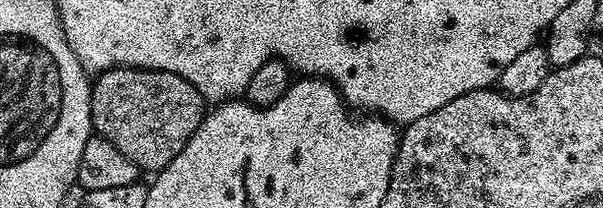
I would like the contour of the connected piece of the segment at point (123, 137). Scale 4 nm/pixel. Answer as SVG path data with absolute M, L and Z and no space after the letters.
M113 67L109 71L100 72L92 80L91 113L93 114L93 129L103 136L123 157L127 157L142 172L156 173L162 171L177 154L191 141L195 129L205 120L207 100L191 85L191 81L183 81L175 73L166 71L145 71L141 67Z

